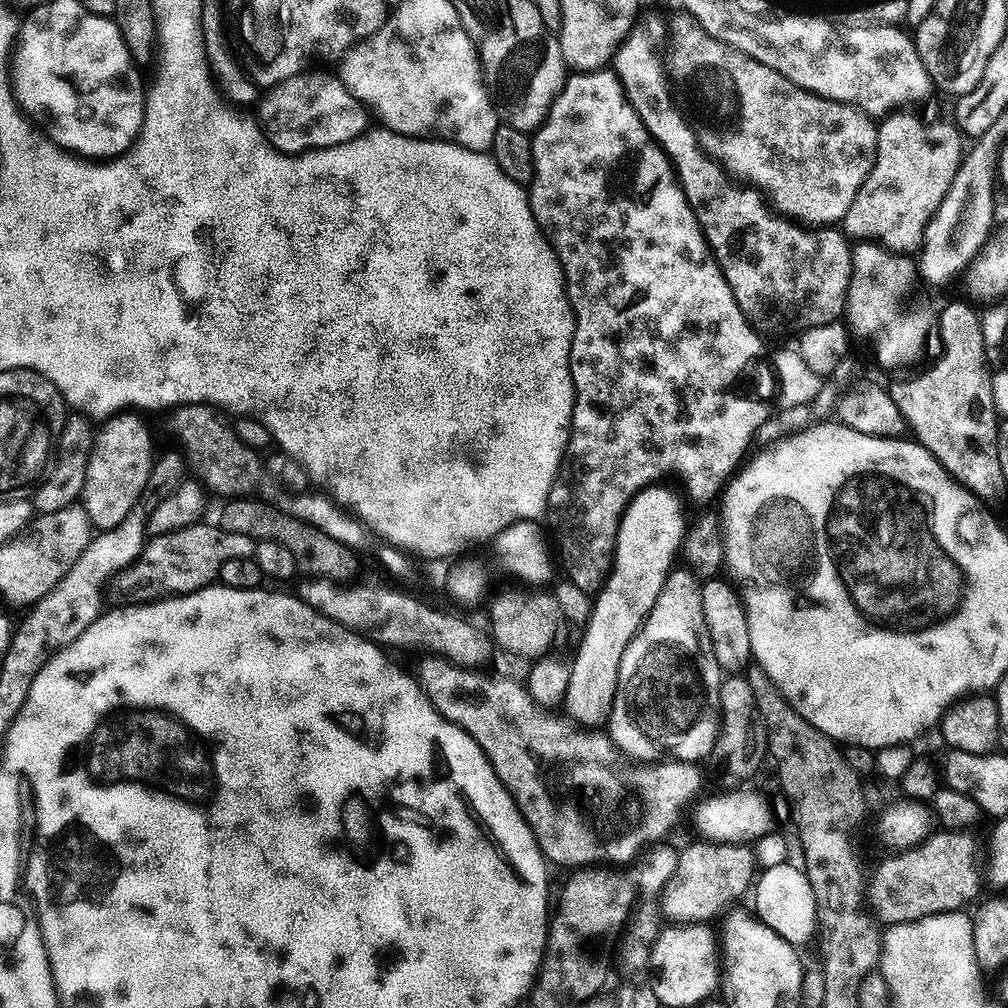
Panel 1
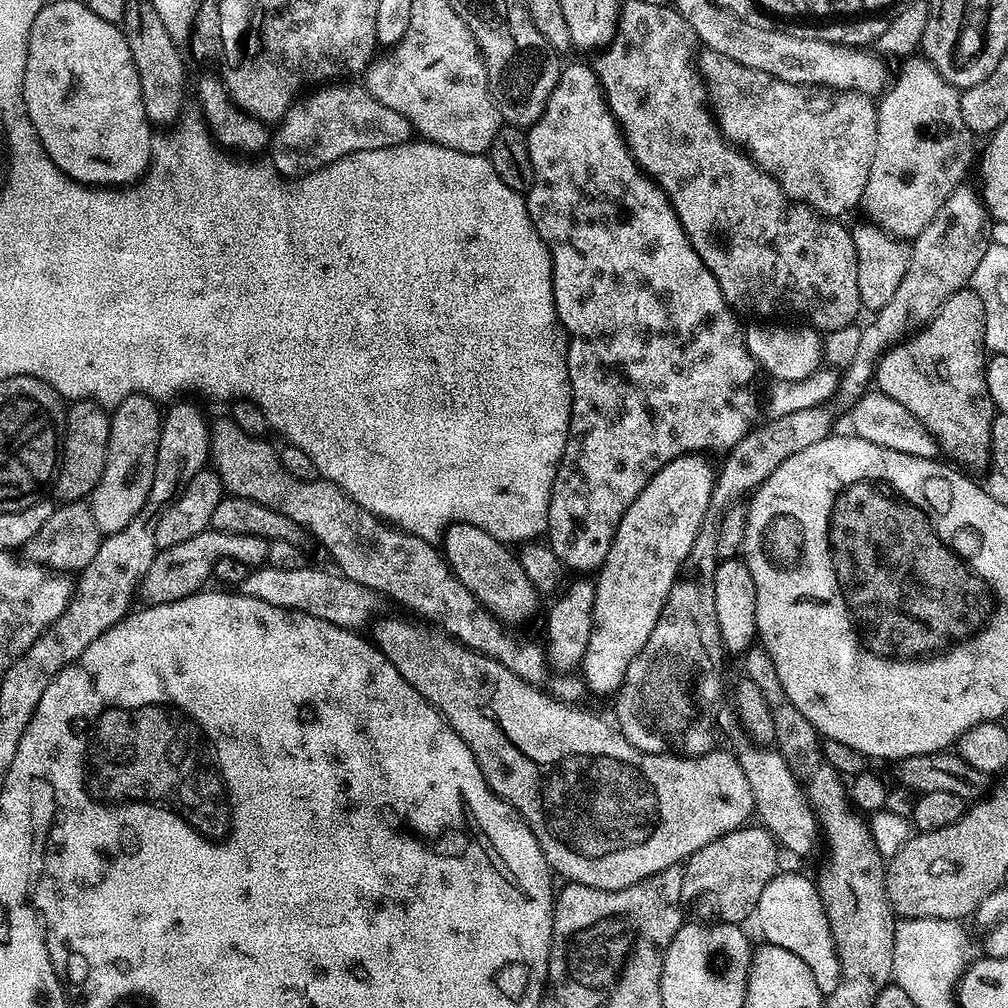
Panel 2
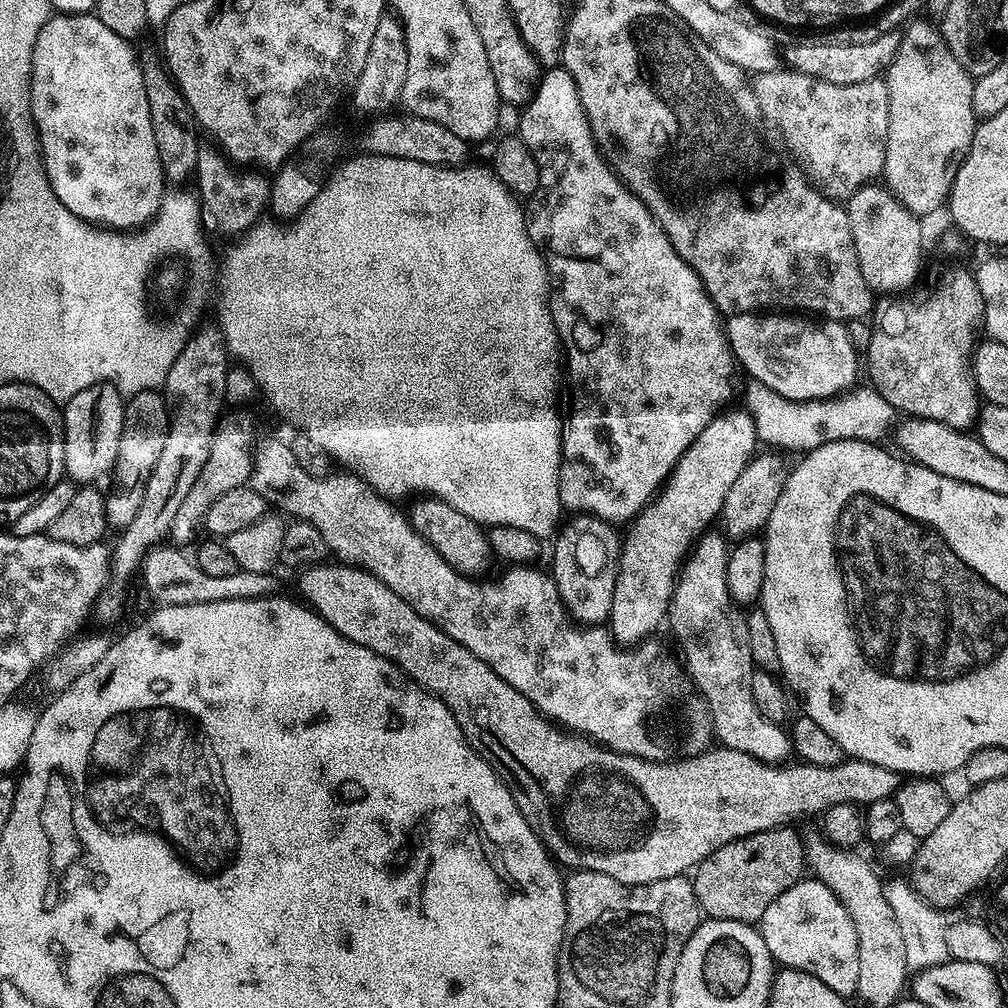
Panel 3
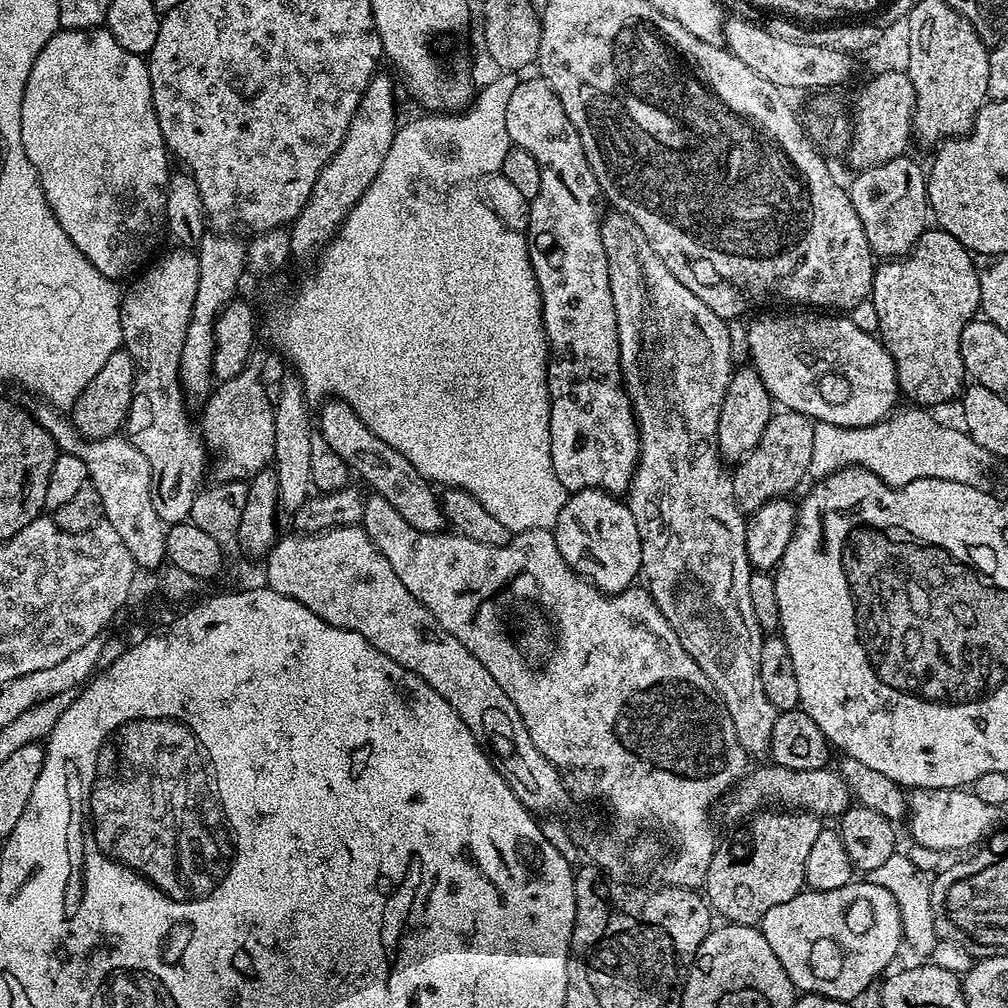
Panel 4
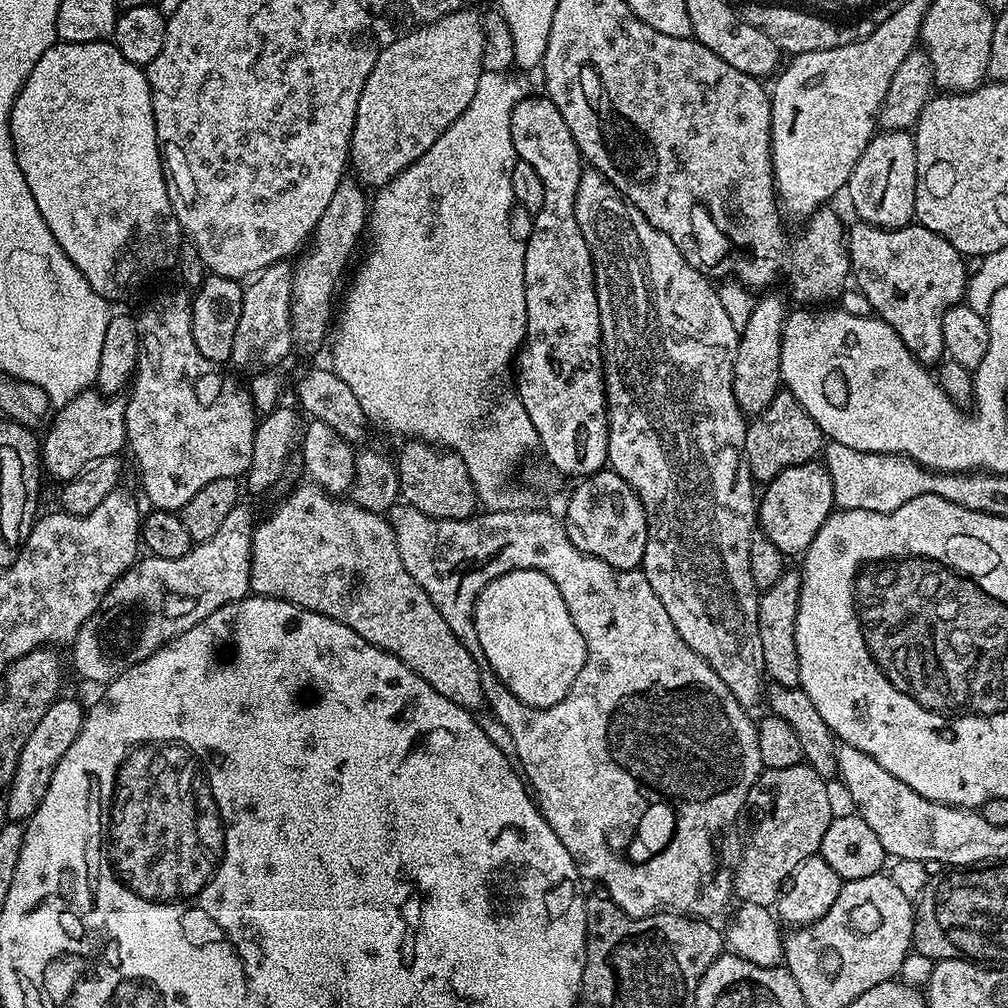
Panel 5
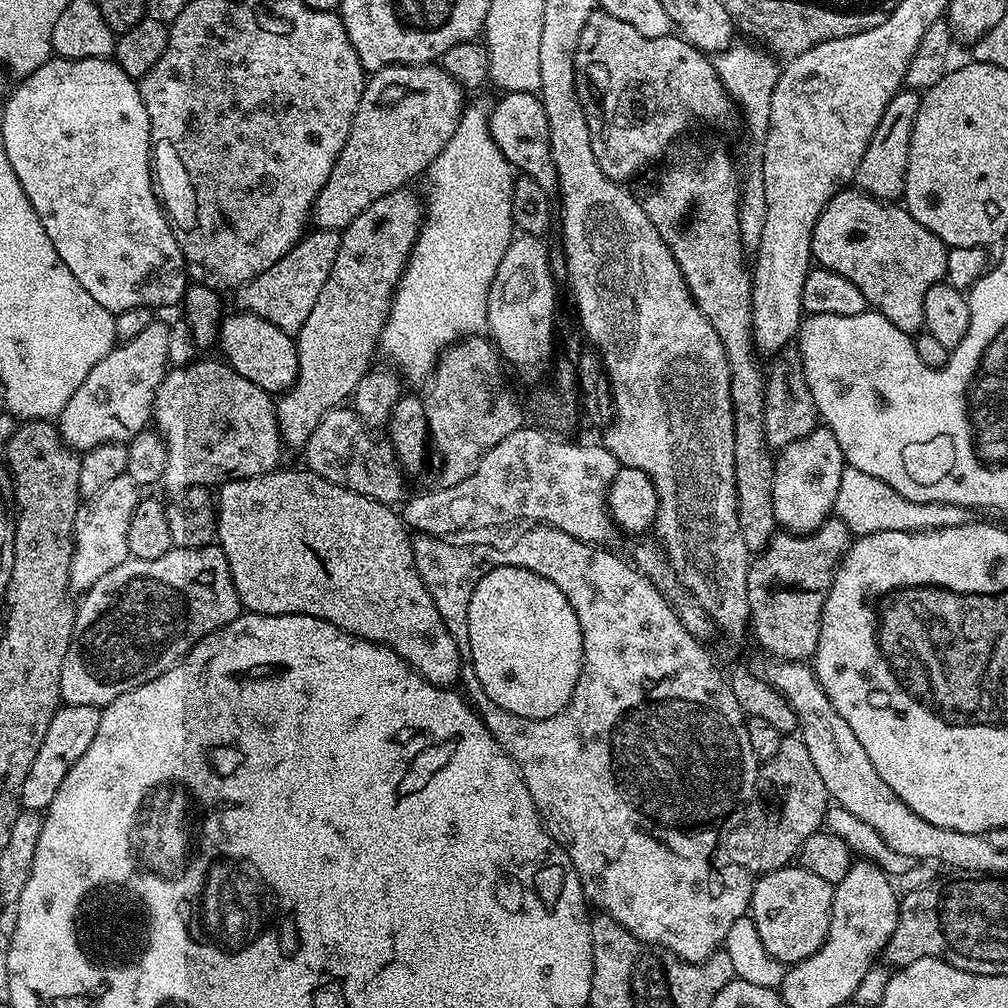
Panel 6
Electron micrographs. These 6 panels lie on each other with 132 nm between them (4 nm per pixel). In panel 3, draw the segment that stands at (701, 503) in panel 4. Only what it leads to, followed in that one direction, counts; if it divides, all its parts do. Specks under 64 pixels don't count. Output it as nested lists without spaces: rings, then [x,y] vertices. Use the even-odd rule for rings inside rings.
[[[705,531],[697,539],[683,561],[672,585],[666,624],[672,627],[672,636],[684,655],[687,675],[708,704],[715,739],[742,754],[780,758],[776,756],[789,755],[790,736],[777,721],[767,720],[754,702],[754,690],[750,688],[754,665],[746,615],[733,599],[727,580],[730,544],[719,531],[712,531]]]

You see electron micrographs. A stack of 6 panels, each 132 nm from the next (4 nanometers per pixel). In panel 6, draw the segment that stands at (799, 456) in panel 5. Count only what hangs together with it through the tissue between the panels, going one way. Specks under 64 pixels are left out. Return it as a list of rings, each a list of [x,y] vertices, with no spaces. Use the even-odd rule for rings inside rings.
[[[799,347],[781,348],[771,360],[772,369],[767,369],[764,386],[764,425],[768,447],[779,450],[813,432],[818,427],[820,411],[814,406],[814,394],[810,394],[810,386],[806,382]]]

